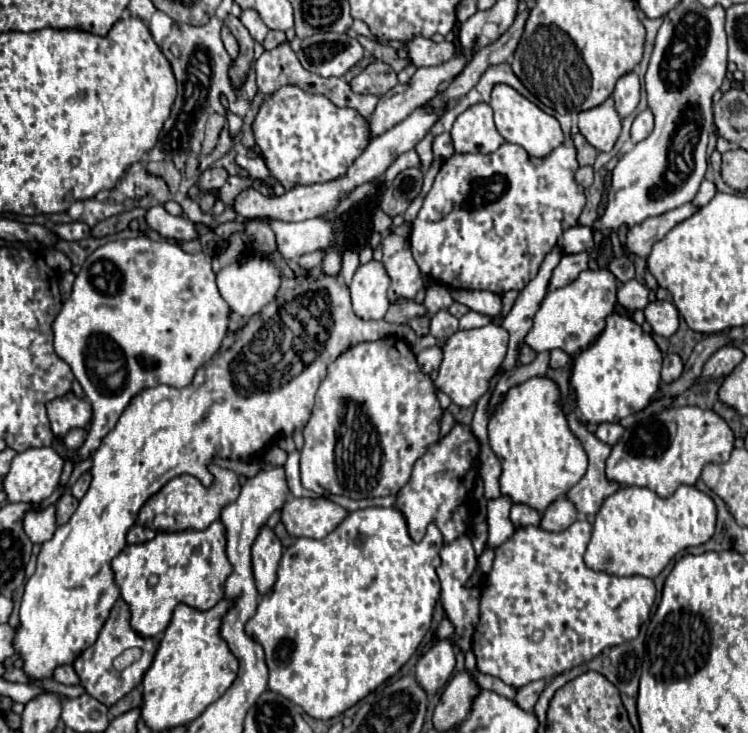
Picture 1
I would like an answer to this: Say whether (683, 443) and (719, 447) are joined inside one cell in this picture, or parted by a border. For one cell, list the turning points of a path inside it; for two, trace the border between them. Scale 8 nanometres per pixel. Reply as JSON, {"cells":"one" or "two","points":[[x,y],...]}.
{"cells":"one","points":[[699,450]]}

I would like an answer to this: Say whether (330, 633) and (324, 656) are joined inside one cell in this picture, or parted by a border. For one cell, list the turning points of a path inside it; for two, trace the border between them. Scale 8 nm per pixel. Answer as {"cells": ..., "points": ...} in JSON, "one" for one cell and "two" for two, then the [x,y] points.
{"cells":"one","points":[[320,653]]}

